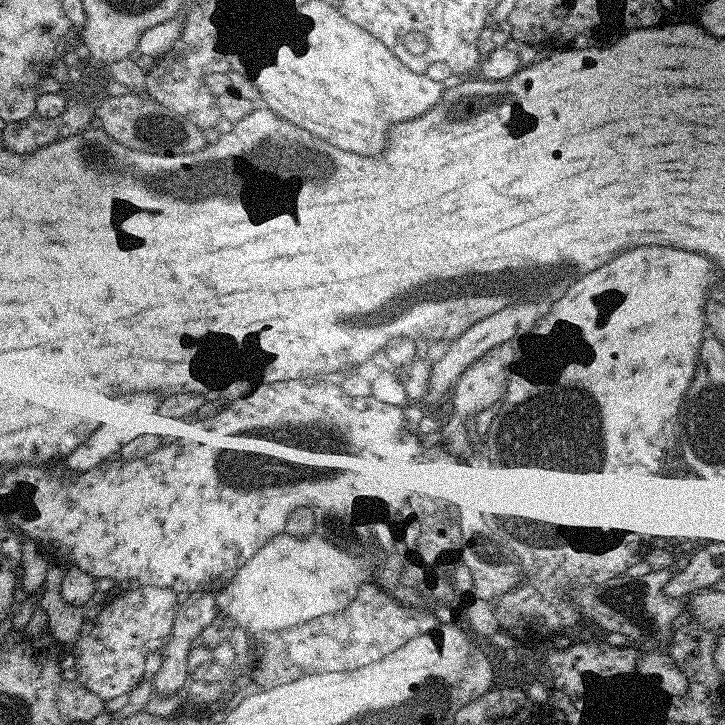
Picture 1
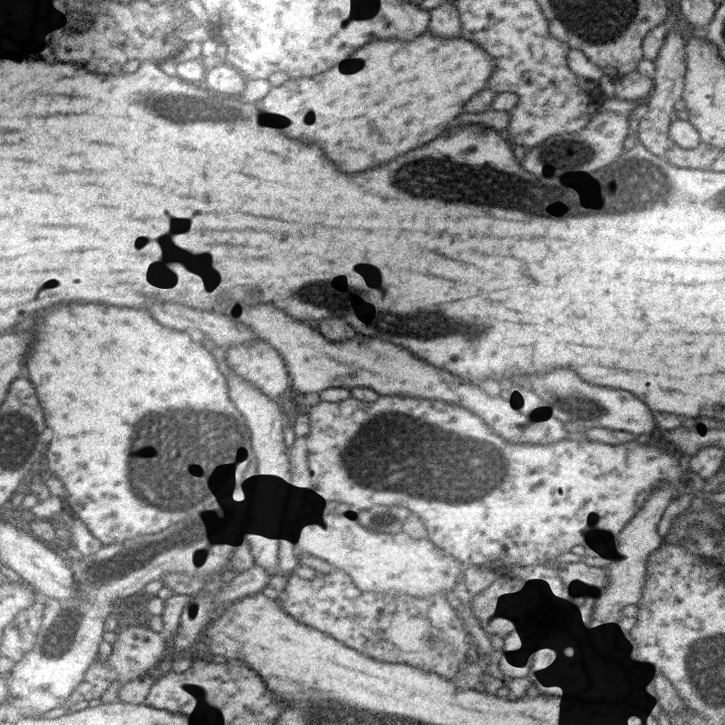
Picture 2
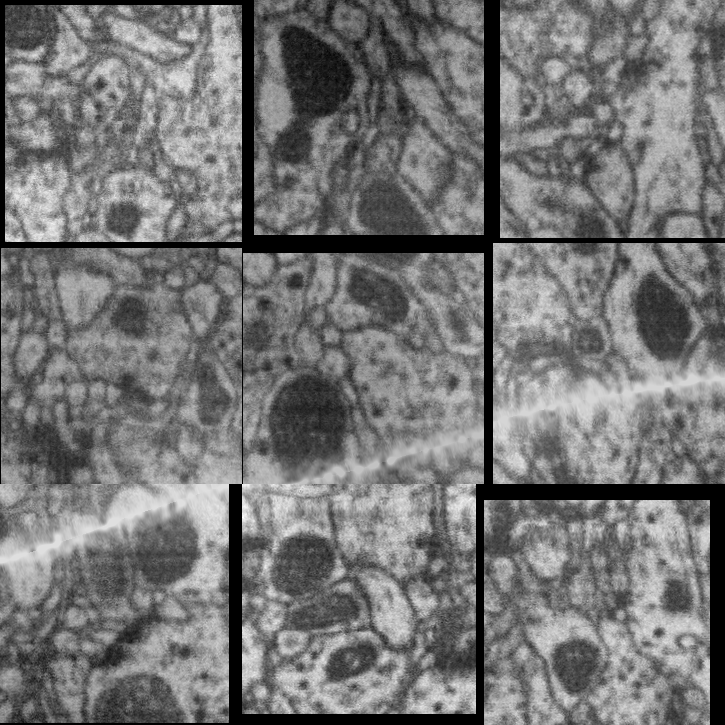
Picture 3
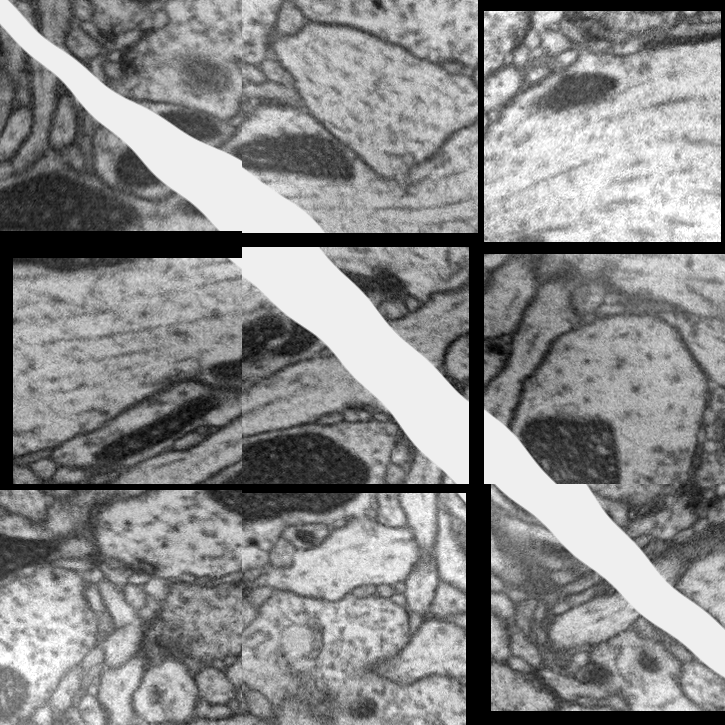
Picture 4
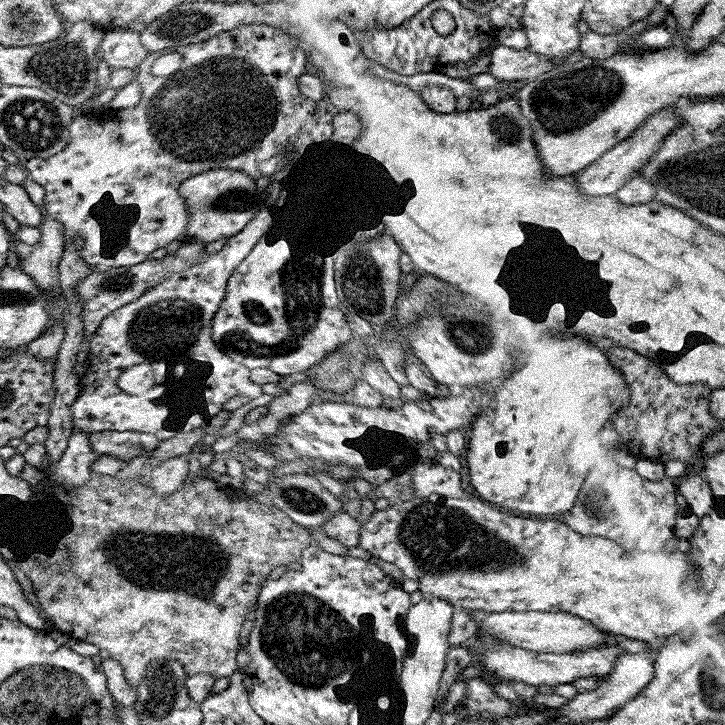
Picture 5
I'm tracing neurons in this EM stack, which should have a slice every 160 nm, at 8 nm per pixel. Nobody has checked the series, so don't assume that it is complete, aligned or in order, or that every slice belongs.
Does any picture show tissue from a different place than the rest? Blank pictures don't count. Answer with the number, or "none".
3

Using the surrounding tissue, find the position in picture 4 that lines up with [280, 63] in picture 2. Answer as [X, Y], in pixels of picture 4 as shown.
[448, 50]

